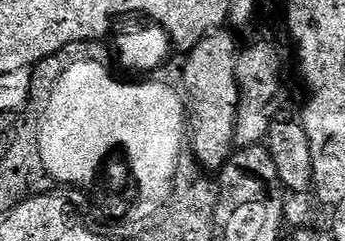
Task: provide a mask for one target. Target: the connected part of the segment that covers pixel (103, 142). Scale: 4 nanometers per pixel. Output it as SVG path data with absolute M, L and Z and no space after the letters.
M77 61L75 64L69 64L64 67L63 73L50 89L51 97L47 100L47 109L43 112L43 117L37 121L39 130L39 142L41 161L43 161L45 170L50 174L55 182L60 185L68 184L74 186L79 180L83 180L83 176L91 176L91 168L95 168L95 164L99 164L99 156L103 156L103 152L107 152L107 148L111 148L111 144L127 144L127 152L131 152L131 160L135 160L135 172L139 172L139 184L143 184L144 195L147 200L151 200L157 206L163 204L171 198L175 189L175 175L177 174L177 165L175 165L175 152L179 152L179 120L185 115L185 100L178 91L174 92L166 83L163 84L122 84L119 80L114 80L110 76L111 73L106 67L98 65L97 62Z

